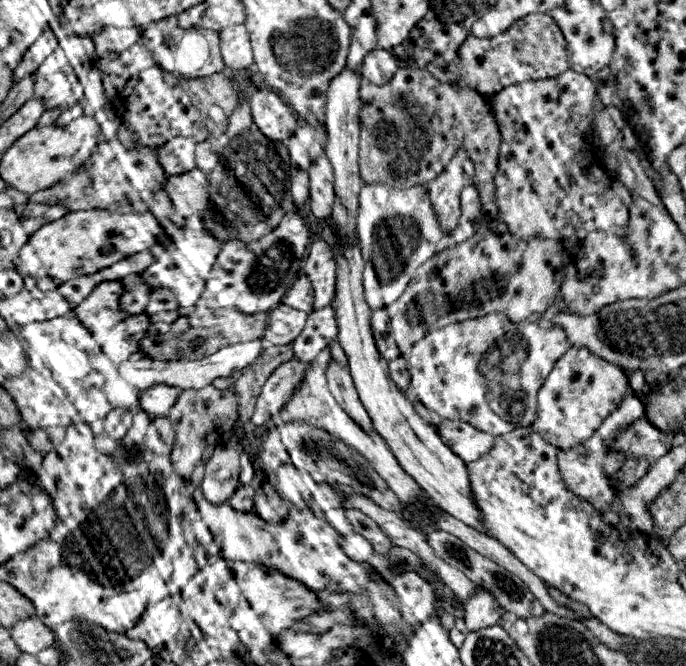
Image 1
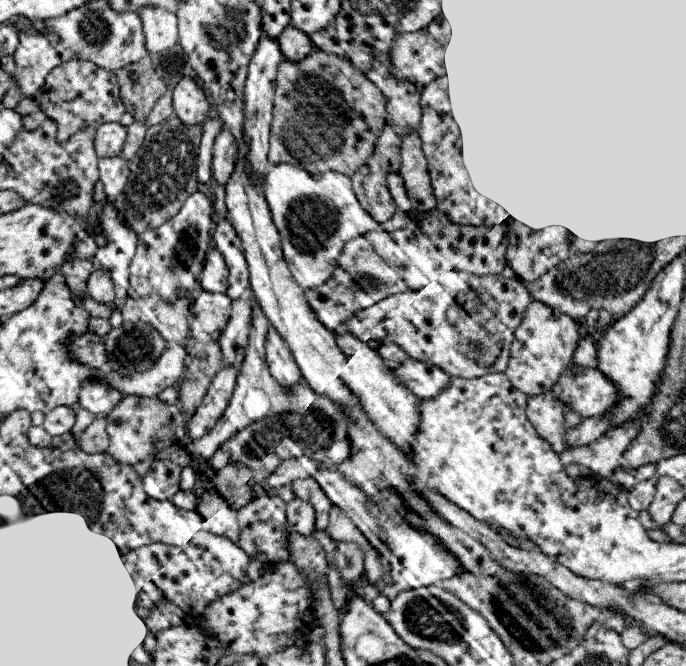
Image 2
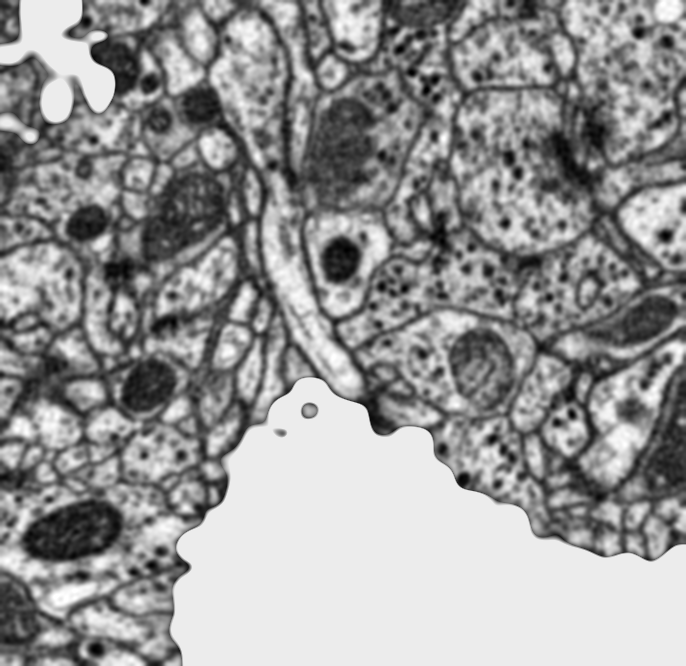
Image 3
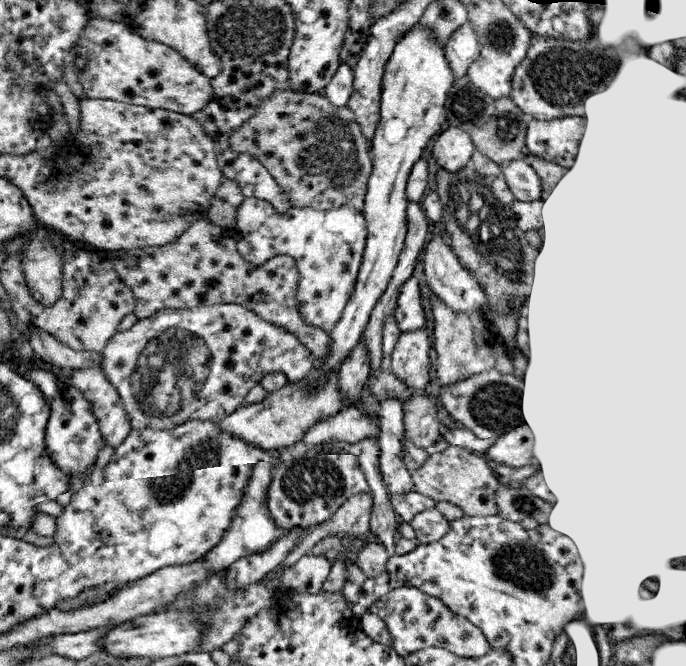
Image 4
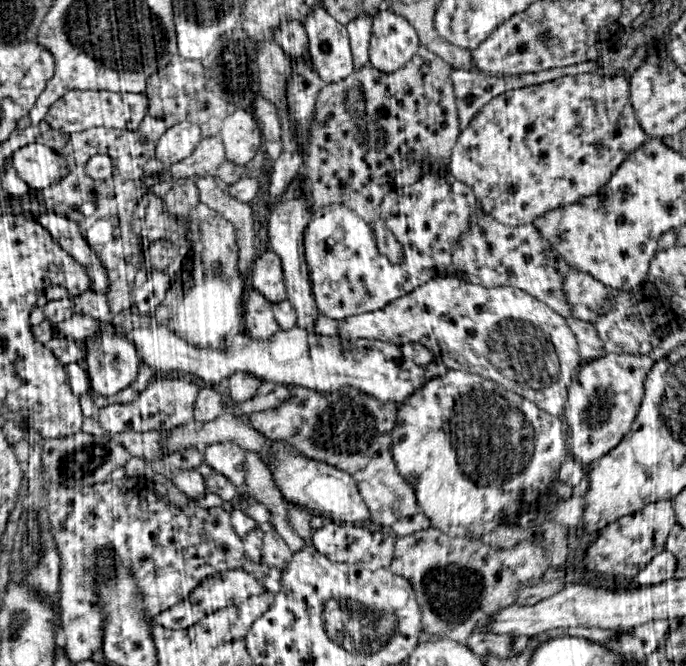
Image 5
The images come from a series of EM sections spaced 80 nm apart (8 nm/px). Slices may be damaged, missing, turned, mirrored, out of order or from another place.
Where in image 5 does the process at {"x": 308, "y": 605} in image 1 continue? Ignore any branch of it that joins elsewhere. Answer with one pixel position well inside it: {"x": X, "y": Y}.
{"x": 230, "y": 588}

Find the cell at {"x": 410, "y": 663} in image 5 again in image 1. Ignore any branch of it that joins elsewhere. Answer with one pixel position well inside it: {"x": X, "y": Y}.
{"x": 492, "y": 659}

